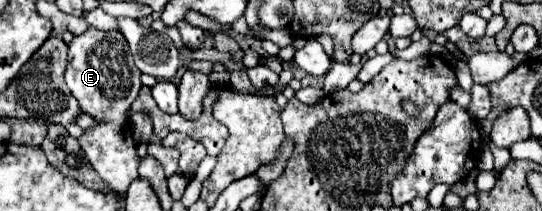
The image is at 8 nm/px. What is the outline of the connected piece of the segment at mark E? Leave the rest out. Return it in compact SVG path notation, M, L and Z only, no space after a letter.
M93 26L87 32L73 36L69 44L69 64L65 70L65 82L71 94L77 98L81 110L97 120L101 126L85 130L79 138L89 162L99 176L119 194L125 194L129 184L137 178L139 156L133 142L133 132L127 118L127 108L135 102L141 88L141 72L131 60L127 40L117 30L97 30Z

